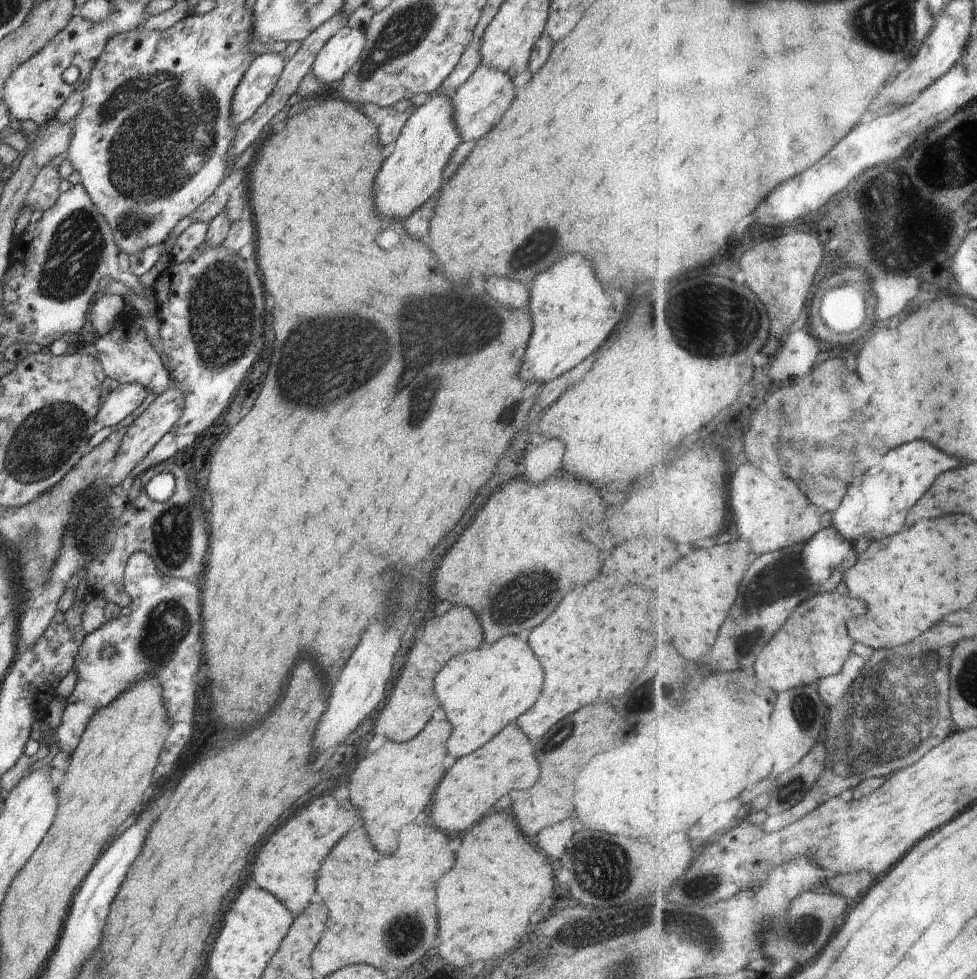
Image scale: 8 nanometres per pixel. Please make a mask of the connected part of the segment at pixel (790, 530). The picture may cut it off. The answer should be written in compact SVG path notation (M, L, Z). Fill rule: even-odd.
M744 464L734 482L732 506L738 516L740 532L744 538L752 542L754 552L766 554L778 548L788 548L794 544L804 544L818 534L820 526L820 510L818 506L798 488L798 484L790 478L772 480L768 474L754 464ZM784 514L784 518L780 518ZM784 520L784 522L780 522Z

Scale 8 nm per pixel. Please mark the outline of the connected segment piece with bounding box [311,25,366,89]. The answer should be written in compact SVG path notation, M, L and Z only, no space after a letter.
M345 26L341 28L326 44L322 50L316 55L316 60L313 62L311 72L318 81L321 81L325 89L327 87L334 87L338 84L342 77L354 66L358 60L360 53L364 50L366 39L362 29Z

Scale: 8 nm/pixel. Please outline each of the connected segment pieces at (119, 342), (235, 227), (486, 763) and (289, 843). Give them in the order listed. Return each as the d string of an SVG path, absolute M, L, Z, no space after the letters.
M124 315L117 321L117 325L109 331L107 335L96 336L96 346L98 359L102 365L104 374L106 377L117 380L120 385L128 384L141 384L144 388L147 388L150 393L155 393L156 396L161 395L167 388L168 383L171 382L169 378L169 372L167 368L162 364L162 359L159 354L146 337L146 332L143 326L143 330L140 330L133 324L133 321Z
M246 210L239 221L229 226L229 233L223 245L228 249L228 252L237 254L243 259L250 259L254 258L256 252L255 239L252 213Z
M508 723L492 740L489 740L483 747L476 749L471 755L458 758L457 762L448 770L442 780L438 783L433 794L432 816L430 822L436 822L436 826L442 832L464 832L476 824L484 815L495 810L494 804L506 796L510 790L528 790L537 783L541 775L541 766L535 755L535 742L531 741L521 728L514 723Z
M335 796L314 798L308 806L300 808L296 816L278 828L262 846L254 860L252 878L260 888L273 894L293 916L298 916L317 894L316 879L322 861L332 847L360 820L360 809L350 799L339 801Z

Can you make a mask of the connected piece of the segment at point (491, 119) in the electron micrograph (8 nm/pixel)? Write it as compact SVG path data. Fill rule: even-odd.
M478 65L472 76L455 90L451 96L453 121L462 142L478 142L502 120L515 97L512 81L512 77L506 73Z

